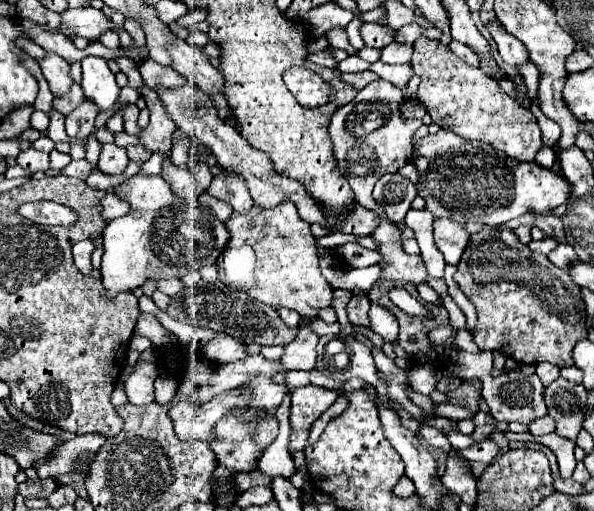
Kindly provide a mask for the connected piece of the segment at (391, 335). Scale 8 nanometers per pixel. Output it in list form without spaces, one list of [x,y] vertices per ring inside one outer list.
[[[372,305],[368,317],[370,317],[370,329],[378,333],[384,341],[394,343],[398,339],[398,321],[388,309]]]

